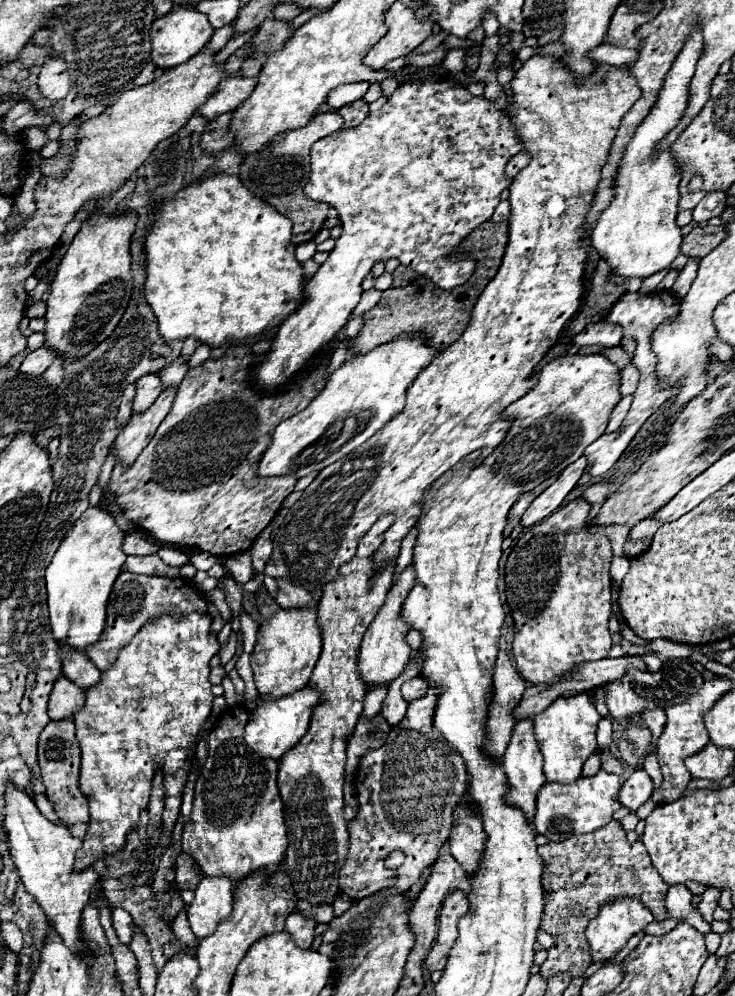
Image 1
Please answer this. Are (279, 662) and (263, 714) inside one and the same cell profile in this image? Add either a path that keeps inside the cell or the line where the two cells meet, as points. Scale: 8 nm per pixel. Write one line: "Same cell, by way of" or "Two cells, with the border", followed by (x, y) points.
Two cells, with the border (260, 701), (278, 700), (308, 685)

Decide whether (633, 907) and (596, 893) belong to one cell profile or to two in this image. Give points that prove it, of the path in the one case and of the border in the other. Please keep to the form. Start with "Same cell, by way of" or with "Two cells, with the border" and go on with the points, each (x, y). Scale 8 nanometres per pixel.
Two cells, with the border (591, 921), (594, 915), (599, 913), (601, 906), (605, 902), (624, 894), (636, 896), (639, 900), (642, 900), (643, 904), (649, 907), (654, 919)

